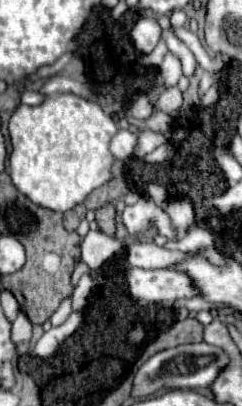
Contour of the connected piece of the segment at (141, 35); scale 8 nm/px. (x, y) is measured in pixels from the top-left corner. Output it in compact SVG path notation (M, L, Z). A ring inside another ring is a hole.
M140 18L130 32L136 50L144 52L144 54L154 50L154 46L160 40L160 34L162 34L162 28L158 26L156 18Z

